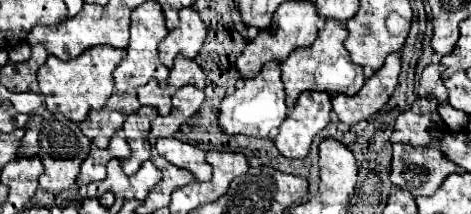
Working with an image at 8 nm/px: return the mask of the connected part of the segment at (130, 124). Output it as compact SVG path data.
M143 106L139 112L127 116L127 120L123 124L121 134L125 136L125 140L129 142L129 146L133 150L131 160L123 160L123 170L129 176L135 174L141 168L141 164L151 158L151 144L149 144L149 130L151 128L149 128L149 122L151 122L151 116L147 114L147 110Z

